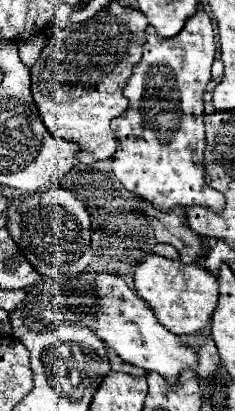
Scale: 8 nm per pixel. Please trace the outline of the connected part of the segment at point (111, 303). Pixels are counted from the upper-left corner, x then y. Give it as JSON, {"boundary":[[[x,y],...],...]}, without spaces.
{"boundary":[[[100,274],[94,280],[100,310],[92,316],[96,324],[96,334],[128,364],[138,366],[146,372],[158,372],[168,380],[172,388],[178,386],[178,378],[184,370],[196,370],[198,352],[182,342],[176,334],[168,332],[146,306],[146,302],[128,288],[128,284],[116,274]]]}

